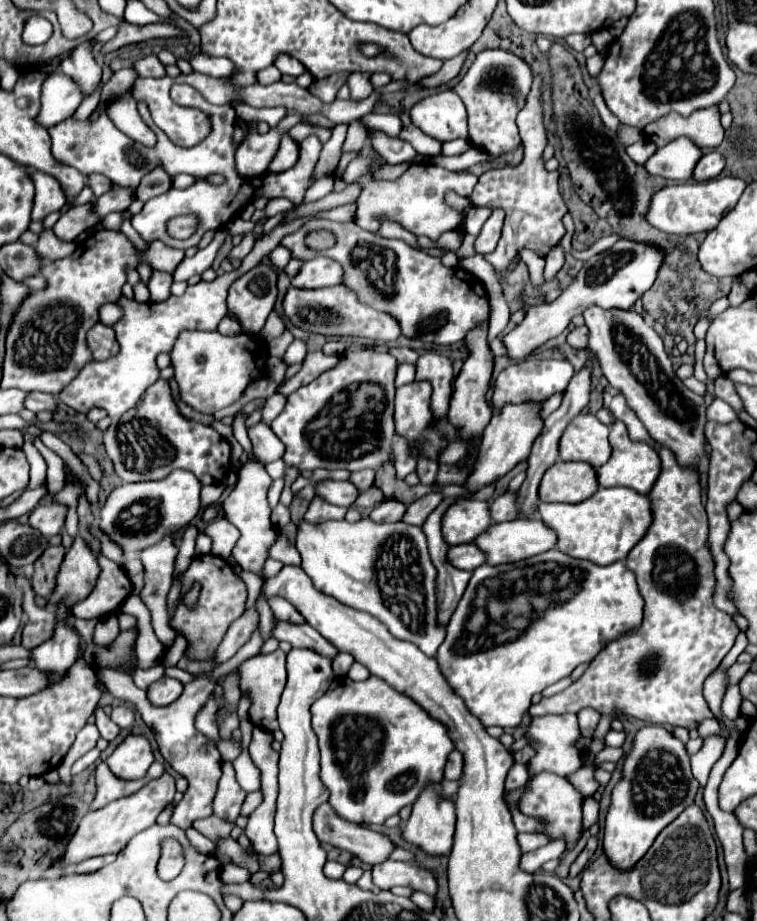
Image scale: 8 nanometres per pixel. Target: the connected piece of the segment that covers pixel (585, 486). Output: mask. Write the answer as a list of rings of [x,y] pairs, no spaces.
[[[563,462],[553,464],[539,486],[541,502],[583,502],[597,492],[595,470],[585,462]]]

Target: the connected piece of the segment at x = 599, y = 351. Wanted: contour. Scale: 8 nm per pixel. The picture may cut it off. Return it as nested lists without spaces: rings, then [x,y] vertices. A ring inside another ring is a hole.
[[[591,306],[583,312],[583,318],[589,328],[587,350],[595,356],[607,382],[625,396],[627,406],[637,414],[637,418],[641,418],[651,438],[675,452],[679,464],[699,466],[703,498],[707,498],[705,482],[709,460],[703,448],[703,428],[707,422],[705,404],[701,396],[685,388],[675,376],[659,334],[635,310],[603,310]]]

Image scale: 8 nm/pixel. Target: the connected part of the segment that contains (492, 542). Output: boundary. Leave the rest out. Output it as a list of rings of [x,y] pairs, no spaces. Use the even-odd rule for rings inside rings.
[[[517,518],[517,520],[511,520],[511,522],[493,524],[473,544],[481,546],[481,550],[485,554],[485,562],[489,566],[499,566],[499,564],[509,564],[509,562],[519,562],[519,560],[525,560],[529,556],[541,554],[545,550],[551,550],[551,548],[555,548],[555,542],[557,542],[555,532],[551,528],[547,528],[541,520],[537,520],[537,518],[535,520]]]

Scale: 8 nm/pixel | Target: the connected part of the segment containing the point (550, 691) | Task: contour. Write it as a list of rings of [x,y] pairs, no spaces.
[[[570,676],[565,677],[561,679],[560,681],[548,686],[543,692],[543,697],[551,697],[561,691],[563,691],[565,688],[569,687],[572,684],[572,679]]]

